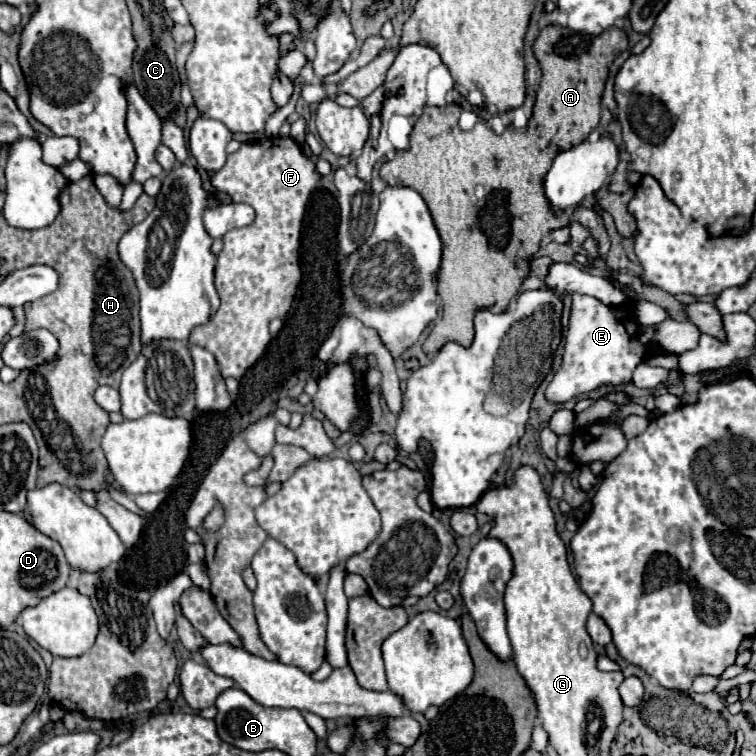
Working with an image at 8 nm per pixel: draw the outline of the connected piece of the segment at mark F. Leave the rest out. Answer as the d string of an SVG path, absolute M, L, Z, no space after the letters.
M274 137L268 143L242 143L242 147L236 153L228 155L226 165L212 177L214 189L228 189L228 195L234 203L246 203L256 211L256 219L248 227L232 229L224 235L224 249L218 255L218 263L214 269L214 283L222 299L220 309L210 317L206 325L196 327L188 337L188 345L196 343L216 357L224 377L240 379L258 361L258 357L270 343L268 323L278 317L282 319L294 301L302 277L299 261L302 217L306 199L318 187L318 181L320 177L314 171L314 161L308 159L290 137Z

